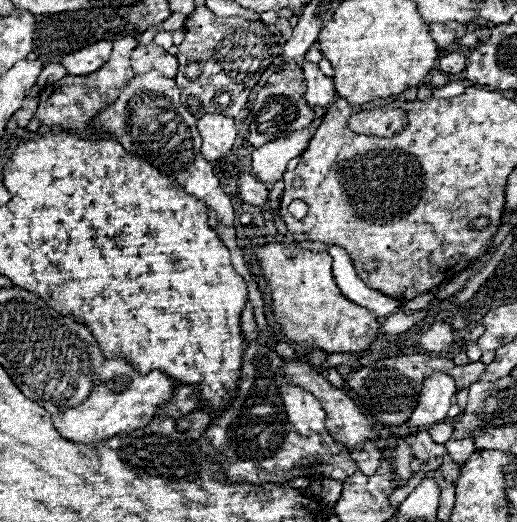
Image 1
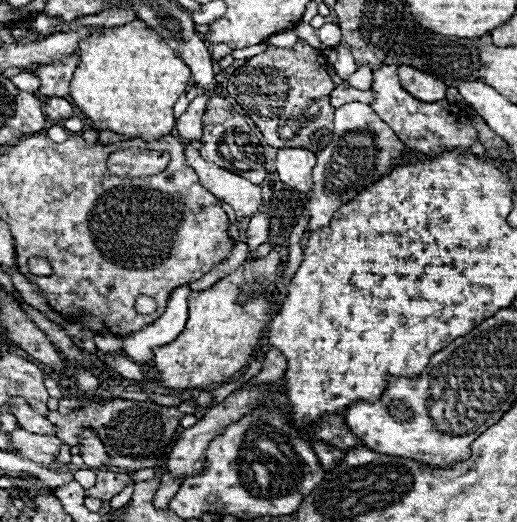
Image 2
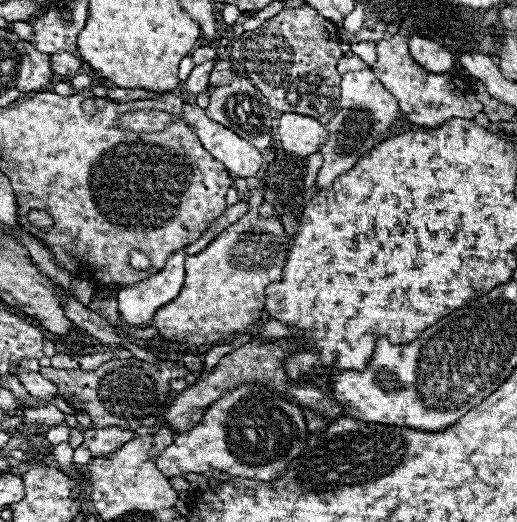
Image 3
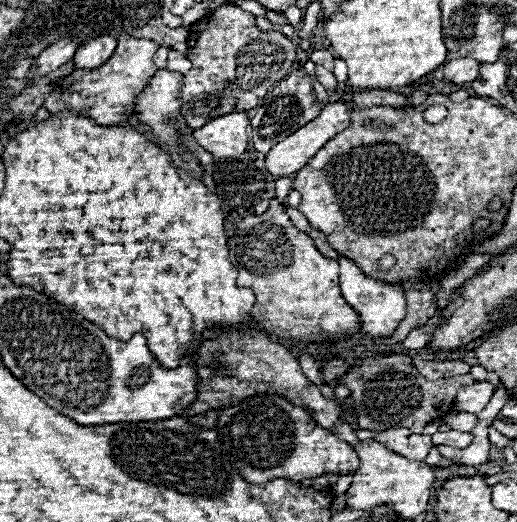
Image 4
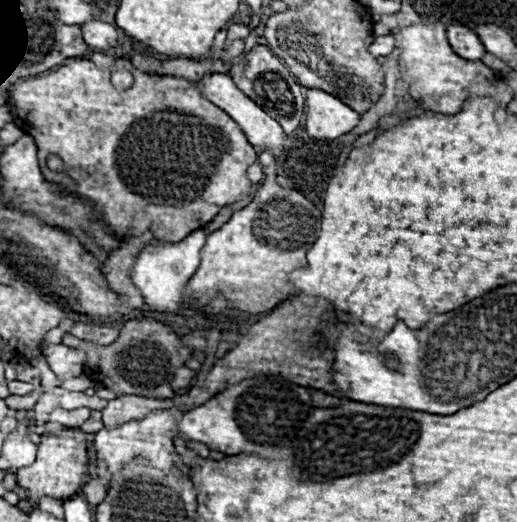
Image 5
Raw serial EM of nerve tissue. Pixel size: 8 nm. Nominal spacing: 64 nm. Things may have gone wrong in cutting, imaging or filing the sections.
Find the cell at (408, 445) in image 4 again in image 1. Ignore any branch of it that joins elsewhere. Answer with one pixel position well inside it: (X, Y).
(422, 447)

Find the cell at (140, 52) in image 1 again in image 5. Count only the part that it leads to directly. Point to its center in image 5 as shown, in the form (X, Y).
(384, 45)

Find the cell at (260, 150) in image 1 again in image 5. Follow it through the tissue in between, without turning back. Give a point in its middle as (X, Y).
(219, 88)

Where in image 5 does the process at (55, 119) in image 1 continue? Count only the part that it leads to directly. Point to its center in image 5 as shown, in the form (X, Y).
(439, 81)

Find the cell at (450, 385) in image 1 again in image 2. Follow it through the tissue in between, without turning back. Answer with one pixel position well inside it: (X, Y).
(93, 454)

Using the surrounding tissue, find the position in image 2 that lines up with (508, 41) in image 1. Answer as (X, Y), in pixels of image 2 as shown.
(0, 89)

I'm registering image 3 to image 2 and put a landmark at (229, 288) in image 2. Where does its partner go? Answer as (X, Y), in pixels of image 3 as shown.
(227, 251)

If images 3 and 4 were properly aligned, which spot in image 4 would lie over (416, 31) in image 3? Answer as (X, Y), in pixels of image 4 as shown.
(111, 30)

